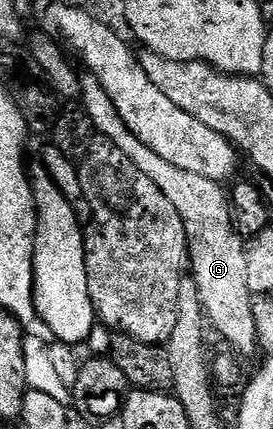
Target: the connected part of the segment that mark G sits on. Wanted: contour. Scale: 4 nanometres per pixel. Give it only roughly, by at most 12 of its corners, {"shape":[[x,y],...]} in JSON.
{"shape":[[86,73],[80,105],[171,204],[208,325],[257,345],[246,239],[226,187],[135,136]]}

